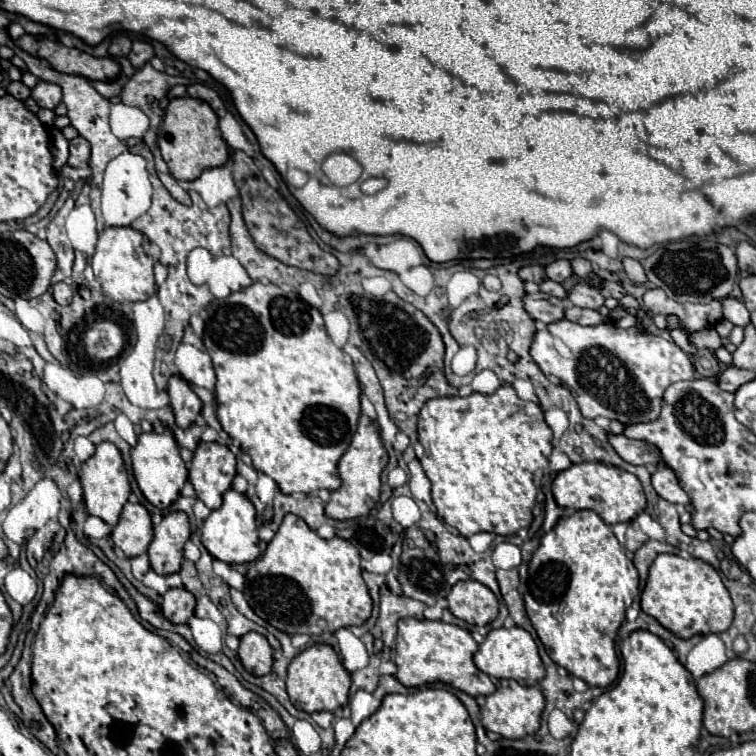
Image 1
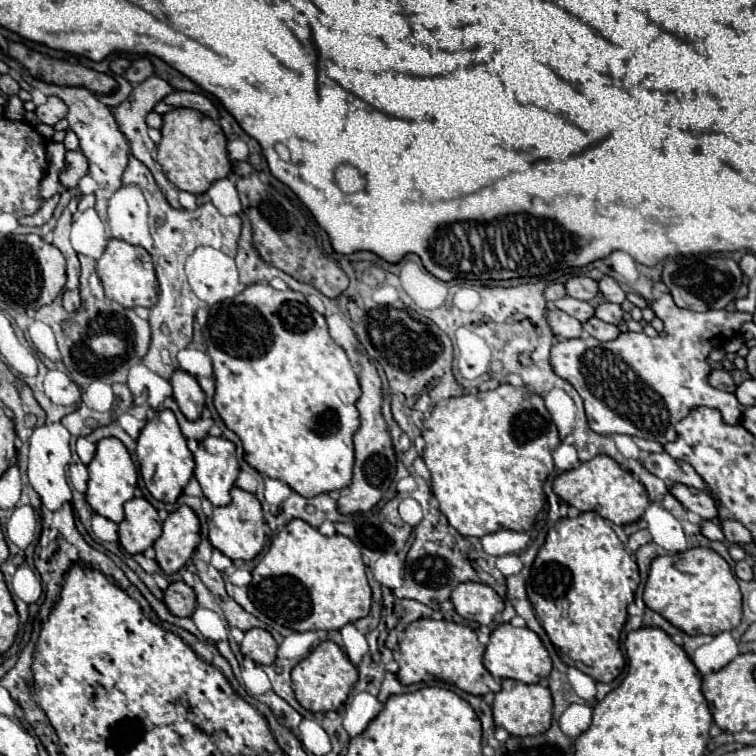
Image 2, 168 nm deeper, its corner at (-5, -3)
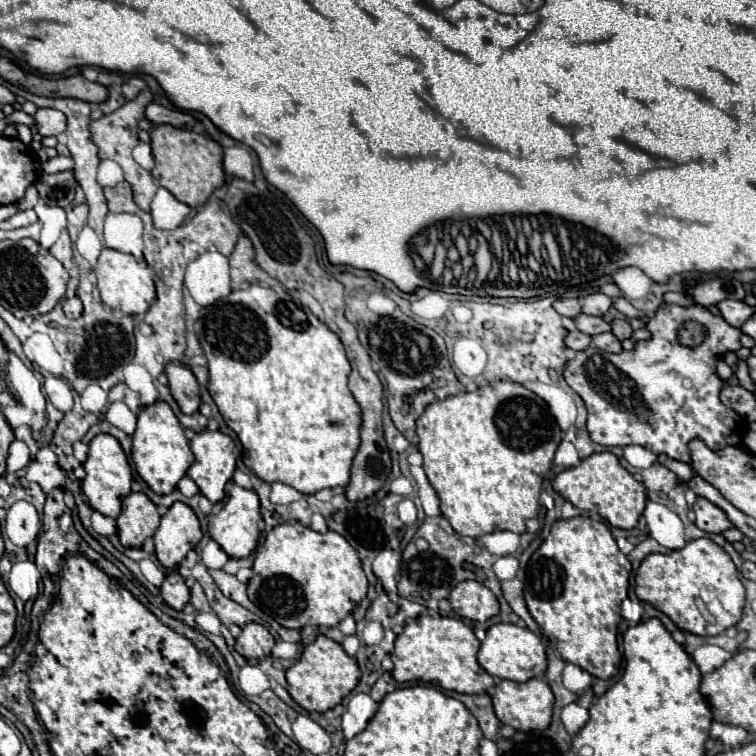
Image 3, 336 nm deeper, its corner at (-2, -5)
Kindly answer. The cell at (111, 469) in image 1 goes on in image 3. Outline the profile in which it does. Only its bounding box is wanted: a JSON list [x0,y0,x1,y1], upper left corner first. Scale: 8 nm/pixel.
[82,434,132,518]

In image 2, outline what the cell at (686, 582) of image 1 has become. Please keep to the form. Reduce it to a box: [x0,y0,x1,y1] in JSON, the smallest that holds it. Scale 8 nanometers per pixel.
[643,548,741,636]

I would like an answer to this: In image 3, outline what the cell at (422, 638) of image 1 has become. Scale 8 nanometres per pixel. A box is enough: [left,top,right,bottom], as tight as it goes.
[390,614,494,694]

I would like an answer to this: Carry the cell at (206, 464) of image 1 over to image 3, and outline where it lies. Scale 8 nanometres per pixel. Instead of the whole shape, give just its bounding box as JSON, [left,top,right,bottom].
[188,430,236,504]

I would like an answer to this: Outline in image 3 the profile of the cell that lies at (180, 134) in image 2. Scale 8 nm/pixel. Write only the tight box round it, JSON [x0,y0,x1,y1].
[150,124,224,208]

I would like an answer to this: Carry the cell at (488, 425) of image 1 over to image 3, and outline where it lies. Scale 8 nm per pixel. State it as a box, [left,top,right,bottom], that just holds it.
[416,382,562,538]

